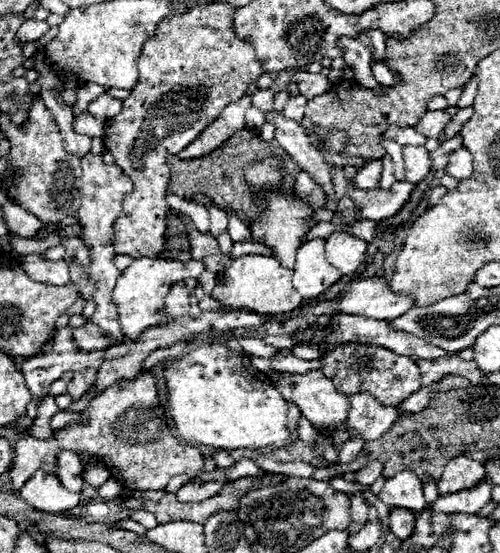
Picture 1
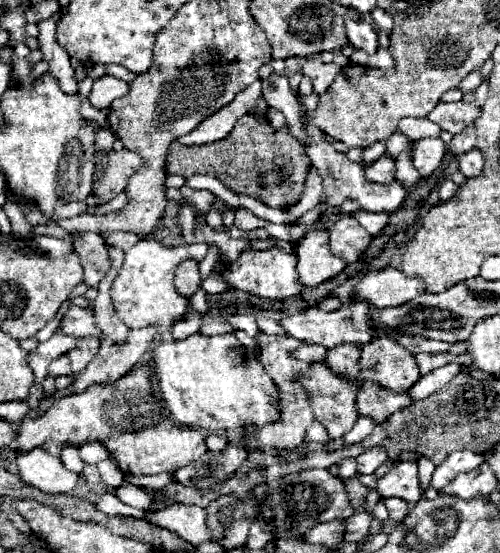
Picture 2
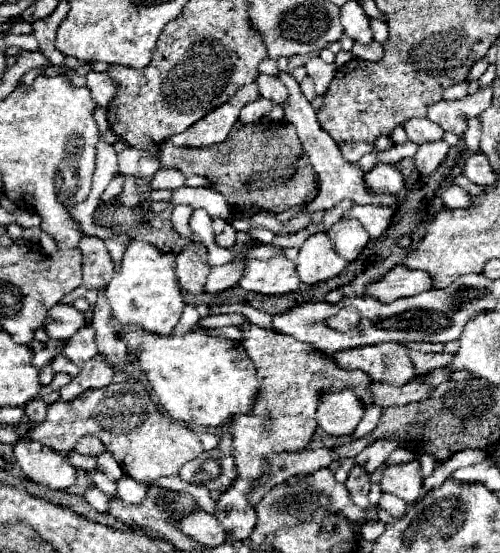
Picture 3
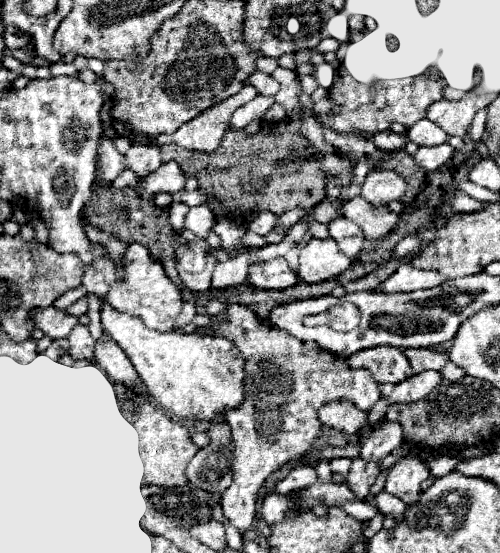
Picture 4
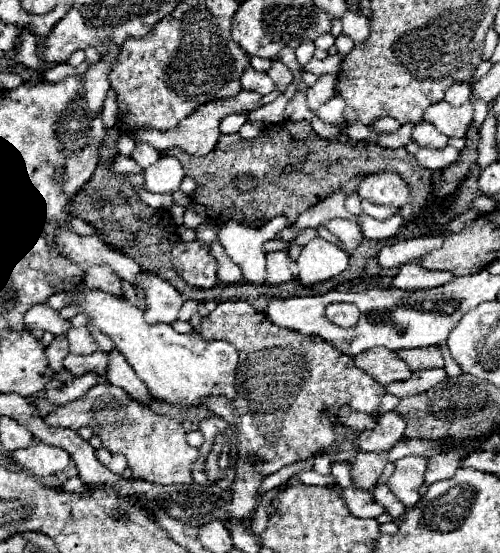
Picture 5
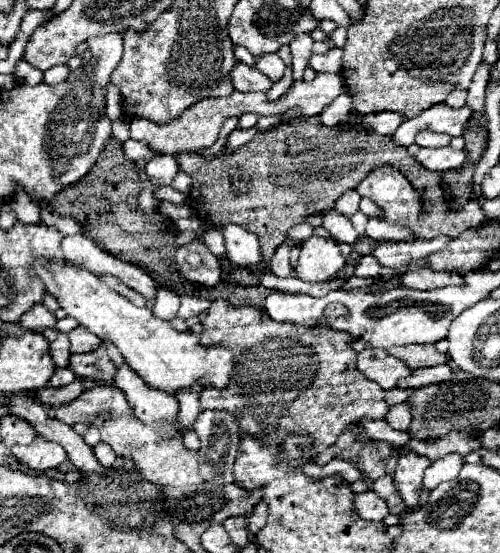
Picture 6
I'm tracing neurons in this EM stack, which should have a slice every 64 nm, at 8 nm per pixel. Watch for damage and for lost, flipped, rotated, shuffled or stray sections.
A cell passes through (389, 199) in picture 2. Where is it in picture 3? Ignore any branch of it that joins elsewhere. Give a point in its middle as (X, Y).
(338, 179)

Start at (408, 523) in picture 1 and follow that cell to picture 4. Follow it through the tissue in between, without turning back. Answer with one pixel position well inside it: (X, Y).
(389, 505)

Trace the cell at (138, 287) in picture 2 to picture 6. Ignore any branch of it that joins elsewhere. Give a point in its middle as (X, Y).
(167, 303)

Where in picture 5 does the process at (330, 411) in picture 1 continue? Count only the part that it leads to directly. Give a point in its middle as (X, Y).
(357, 421)

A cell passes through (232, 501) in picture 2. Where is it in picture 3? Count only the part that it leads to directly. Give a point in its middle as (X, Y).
(294, 376)

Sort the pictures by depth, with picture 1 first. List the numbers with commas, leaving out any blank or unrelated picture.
1, 2, 3, 4, 5, 6

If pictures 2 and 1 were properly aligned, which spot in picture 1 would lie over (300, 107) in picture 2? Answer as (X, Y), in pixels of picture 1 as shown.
(290, 118)

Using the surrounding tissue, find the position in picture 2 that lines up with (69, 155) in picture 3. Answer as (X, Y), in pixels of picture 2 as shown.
(69, 155)

